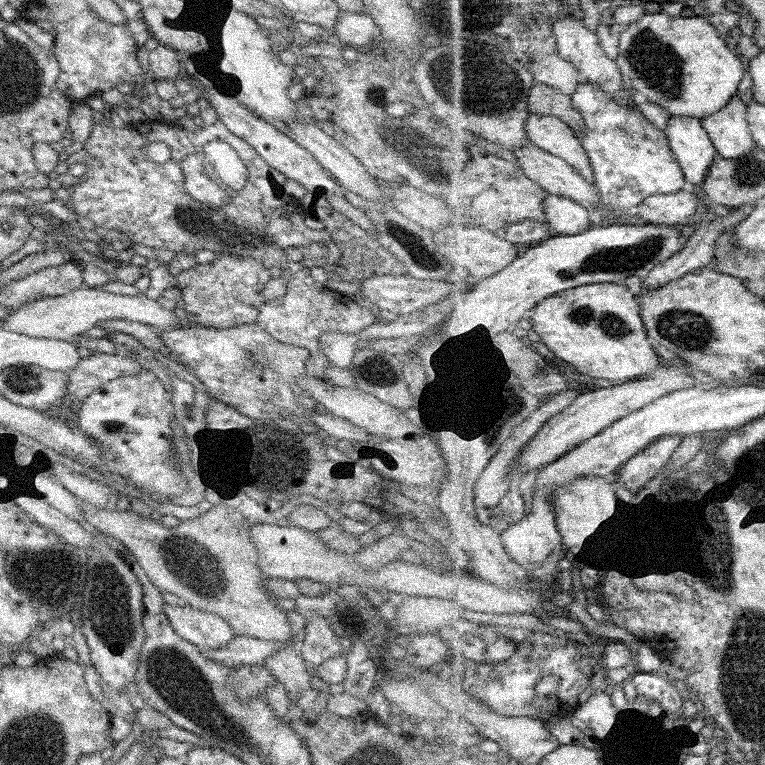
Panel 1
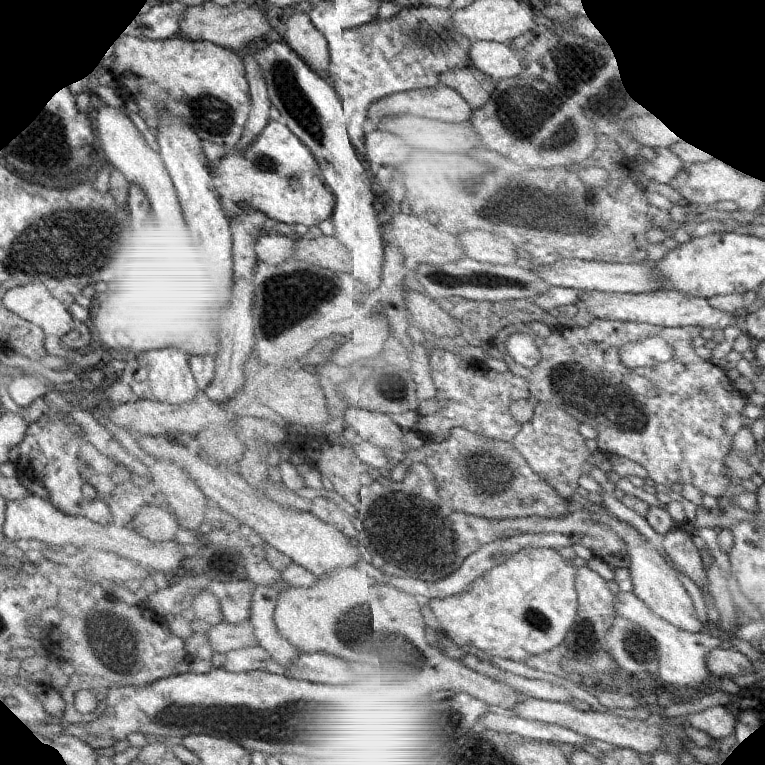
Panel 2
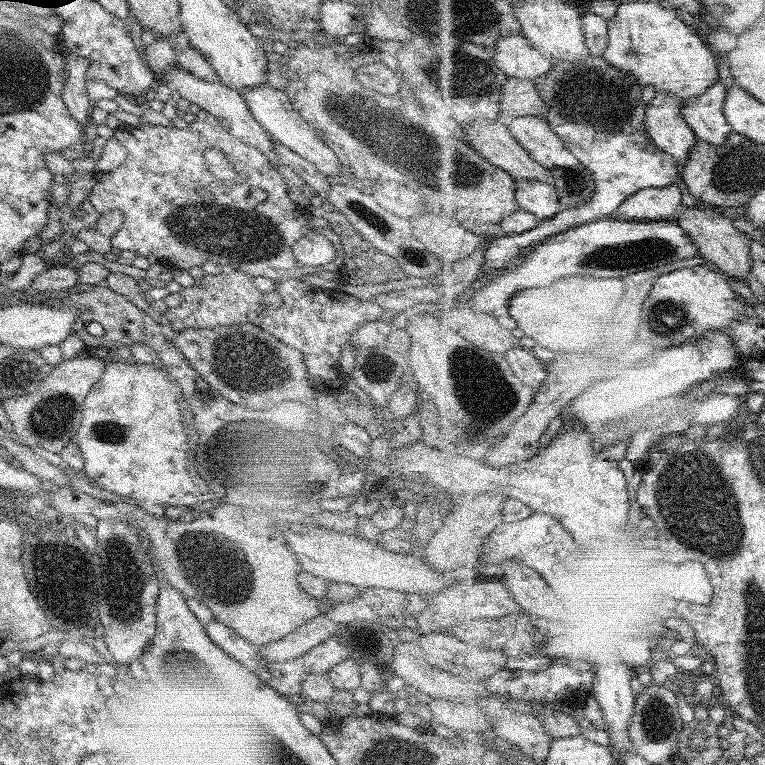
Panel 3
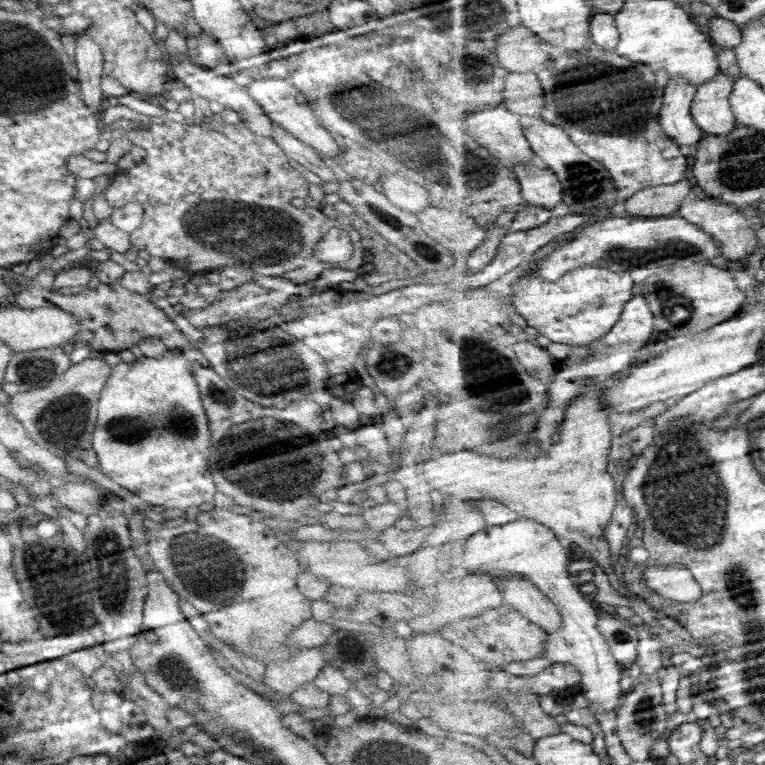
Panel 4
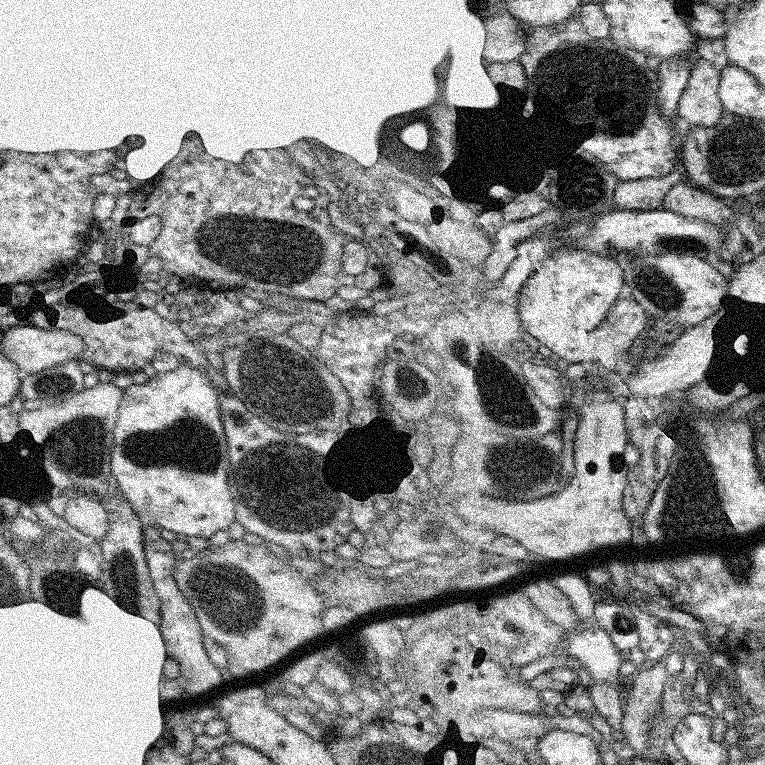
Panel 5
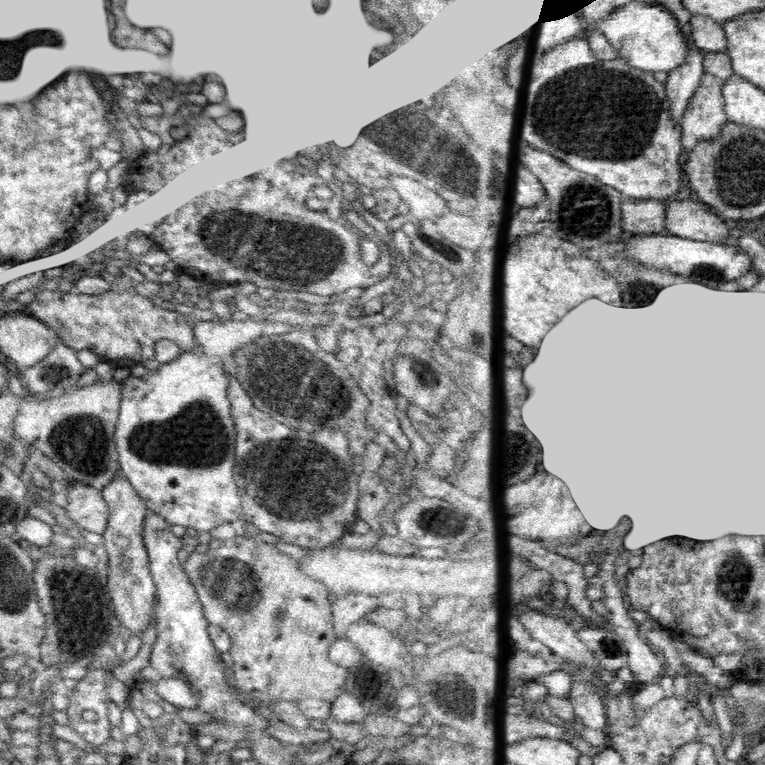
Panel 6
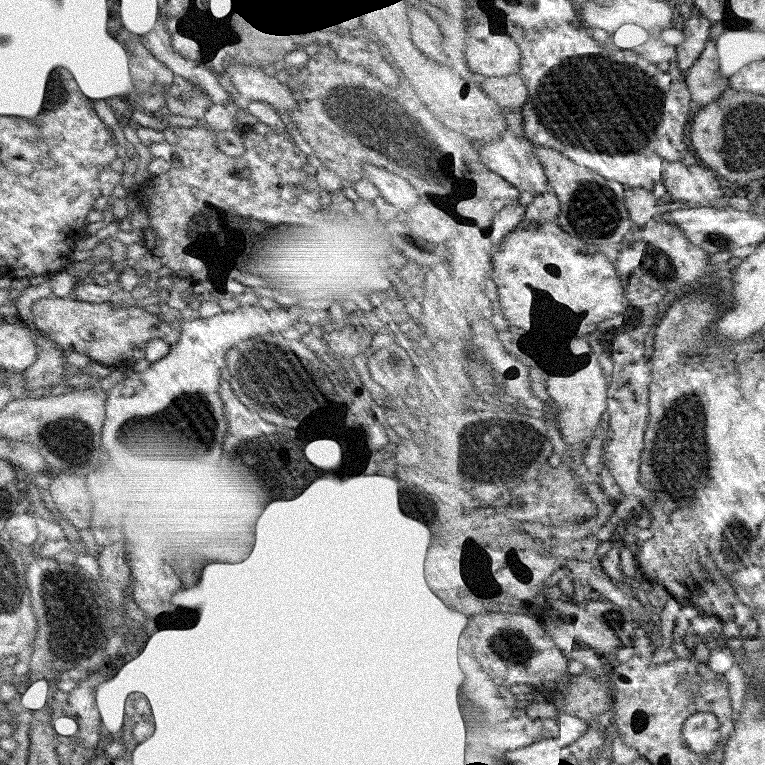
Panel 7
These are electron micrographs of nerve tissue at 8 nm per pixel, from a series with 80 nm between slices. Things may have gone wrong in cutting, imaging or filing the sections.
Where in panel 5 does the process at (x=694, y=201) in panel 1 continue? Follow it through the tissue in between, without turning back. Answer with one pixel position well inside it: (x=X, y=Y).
(x=648, y=194)

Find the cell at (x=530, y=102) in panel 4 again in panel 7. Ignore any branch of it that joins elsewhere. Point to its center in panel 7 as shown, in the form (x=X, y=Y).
(x=512, y=93)

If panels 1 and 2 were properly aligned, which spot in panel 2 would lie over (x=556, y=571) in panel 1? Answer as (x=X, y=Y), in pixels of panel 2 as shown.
(x=124, y=377)

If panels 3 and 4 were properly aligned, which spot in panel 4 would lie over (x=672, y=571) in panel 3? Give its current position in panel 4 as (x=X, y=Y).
(x=660, y=572)

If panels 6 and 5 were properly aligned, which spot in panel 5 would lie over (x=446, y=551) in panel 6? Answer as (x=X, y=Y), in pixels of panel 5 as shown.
(x=434, y=563)

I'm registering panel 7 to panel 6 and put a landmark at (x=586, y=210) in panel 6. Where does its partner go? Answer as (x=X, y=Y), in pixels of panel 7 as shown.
(x=591, y=205)

